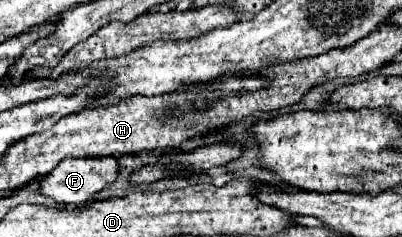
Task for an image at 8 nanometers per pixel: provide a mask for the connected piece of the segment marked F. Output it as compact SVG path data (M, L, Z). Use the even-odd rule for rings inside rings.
M112 157L64 159L64 161L60 161L60 165L52 173L48 173L44 177L38 177L38 185L40 185L40 193L44 197L50 197L50 199L54 199L56 203L62 203L62 205L80 207L92 195L96 195L100 189L104 189L106 185L114 183L116 177L118 177L118 163Z

